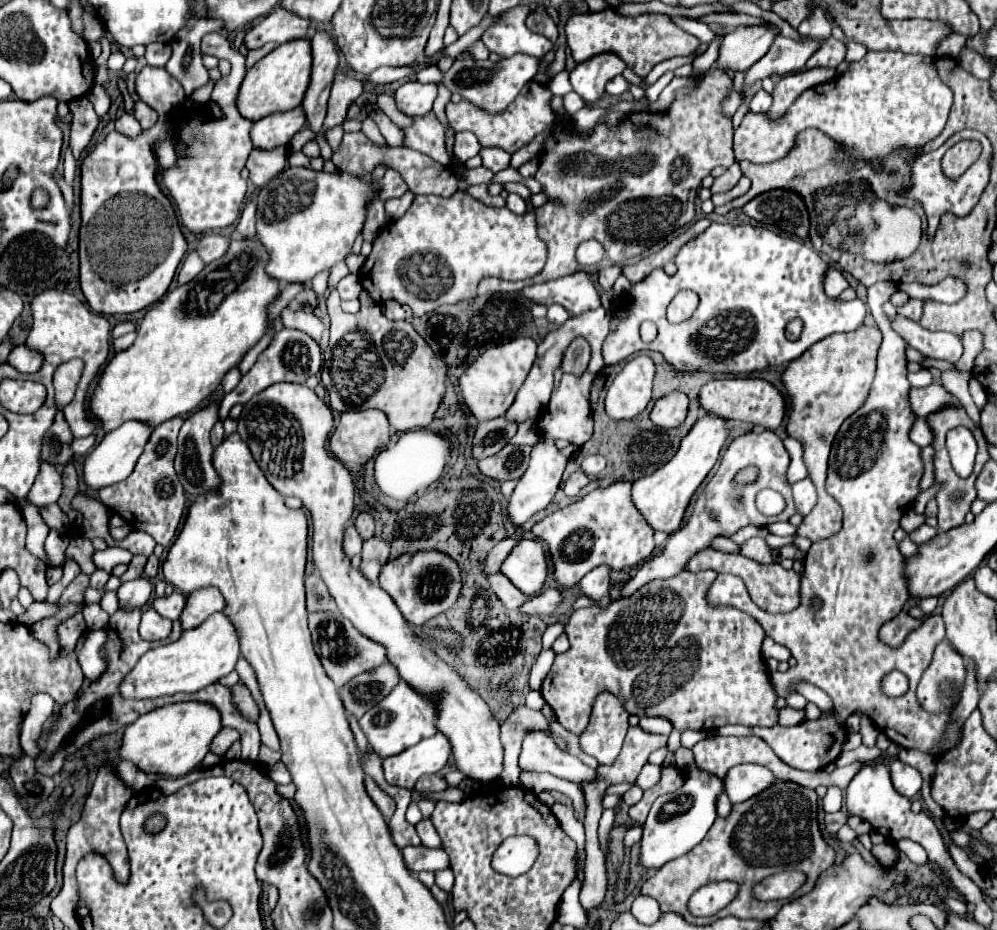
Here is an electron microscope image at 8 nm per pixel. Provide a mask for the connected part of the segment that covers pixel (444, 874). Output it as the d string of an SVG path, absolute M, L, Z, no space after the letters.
M445 869L441 873L435 873L435 883L445 891L445 893L451 893L453 891L453 873L451 869Z

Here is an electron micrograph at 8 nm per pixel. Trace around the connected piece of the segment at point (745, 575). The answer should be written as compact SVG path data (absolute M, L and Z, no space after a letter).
M703 549L699 553L695 553L691 557L691 561L687 563L689 571L703 571L703 569L713 569L717 573L731 573L731 575L739 575L747 589L751 599L765 611L771 613L781 613L781 611L791 611L799 605L799 575L793 569L785 569L779 563L757 563L753 559L743 557L741 553L723 553L723 551L715 551L715 549Z

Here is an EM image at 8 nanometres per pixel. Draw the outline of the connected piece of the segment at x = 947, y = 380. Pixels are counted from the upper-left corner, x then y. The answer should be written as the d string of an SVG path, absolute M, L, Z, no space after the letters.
M957 368L942 371L942 382L944 387L952 395L955 395L966 410L967 414L974 421L977 427L981 428L980 412L972 401L969 393L968 382L971 378L971 373L961 371Z

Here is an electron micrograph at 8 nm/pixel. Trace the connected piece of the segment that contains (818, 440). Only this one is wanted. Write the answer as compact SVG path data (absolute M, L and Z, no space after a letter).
M857 327L847 335L831 335L811 345L799 359L795 359L783 373L783 383L791 395L791 413L787 421L787 435L793 435L803 445L803 463L809 471L809 479L817 487L817 505L807 515L807 529L825 529L825 539L841 529L841 507L827 495L827 459L831 443L841 423L851 417L869 395L869 387L875 375L875 357L881 345L879 327Z

